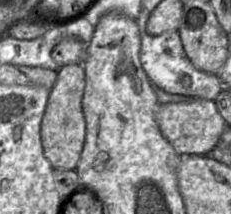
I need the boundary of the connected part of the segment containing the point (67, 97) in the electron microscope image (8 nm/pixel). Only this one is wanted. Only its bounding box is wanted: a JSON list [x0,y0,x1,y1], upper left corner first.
[41,64,86,170]

